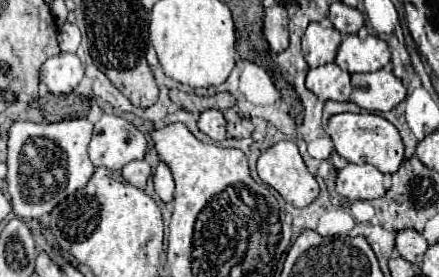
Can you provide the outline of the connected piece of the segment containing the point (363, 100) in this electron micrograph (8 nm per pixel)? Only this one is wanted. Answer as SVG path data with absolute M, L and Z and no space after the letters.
M385 69L375 73L353 73L351 85L351 101L367 111L391 111L407 95L401 79Z

